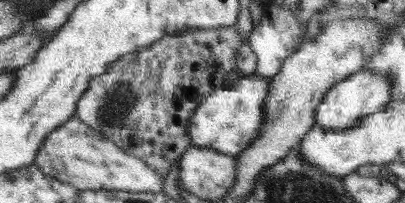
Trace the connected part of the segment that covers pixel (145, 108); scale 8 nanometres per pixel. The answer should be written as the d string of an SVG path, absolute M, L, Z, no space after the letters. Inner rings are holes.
M237 26L218 27L183 32L167 36L151 47L123 55L104 75L96 76L84 92L74 116L102 136L114 141L125 152L140 157L155 170L167 175L173 163L191 146L189 124L197 108L215 91L220 91L227 72L236 68L236 56L240 51L242 37Z

